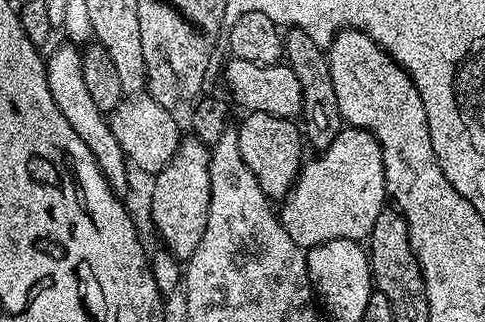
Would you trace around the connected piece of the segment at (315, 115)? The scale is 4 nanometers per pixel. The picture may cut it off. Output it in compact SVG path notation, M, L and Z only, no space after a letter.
M295 26L289 27L282 34L282 52L285 65L296 72L296 80L300 80L300 92L302 93L301 125L304 127L304 138L315 147L315 151L321 152L336 140L336 136L344 128L340 104L336 104L336 87L332 85L332 68L327 51Z

